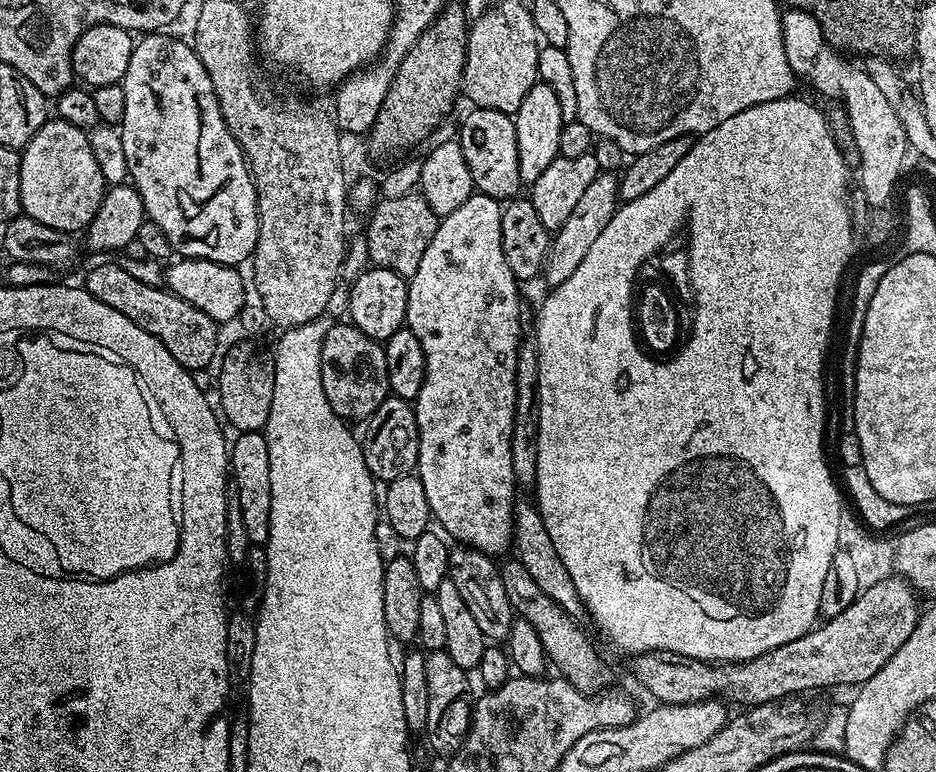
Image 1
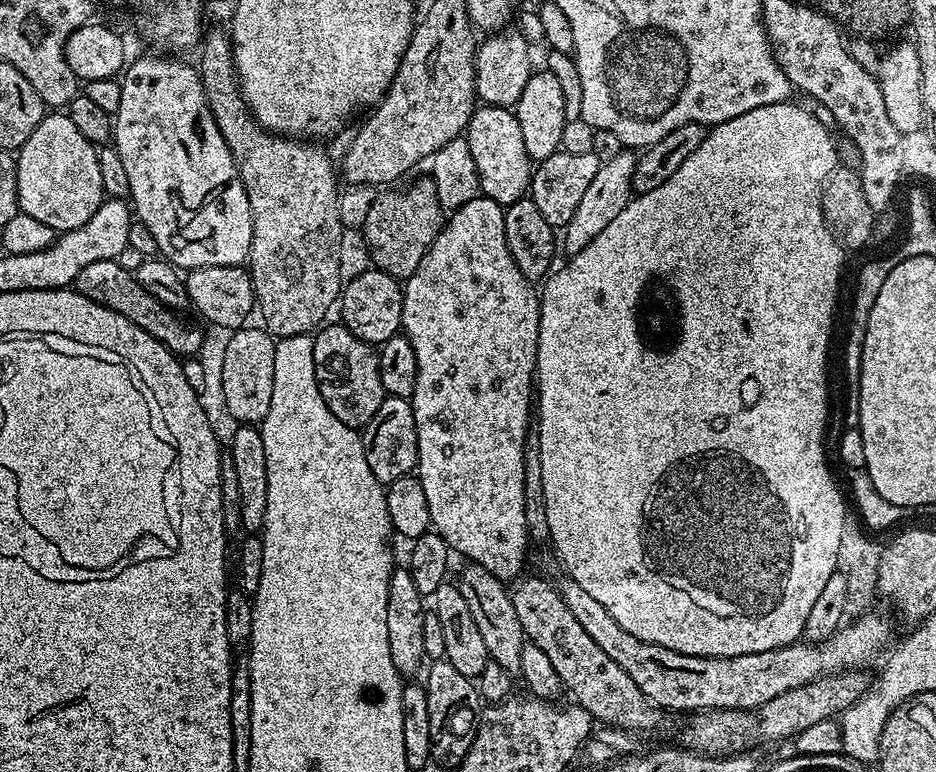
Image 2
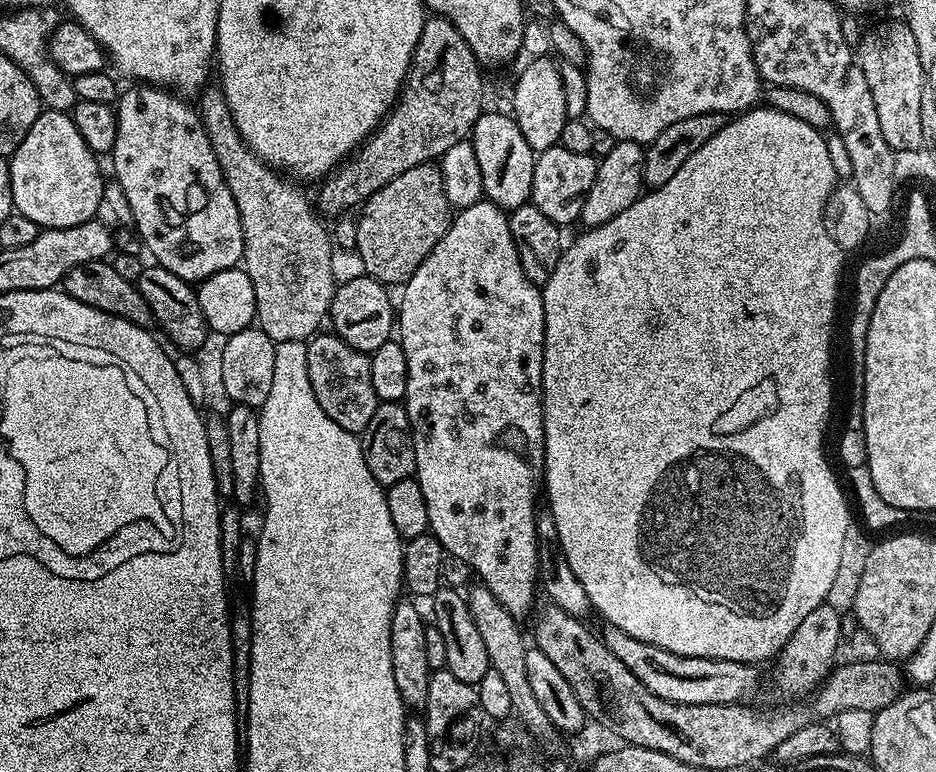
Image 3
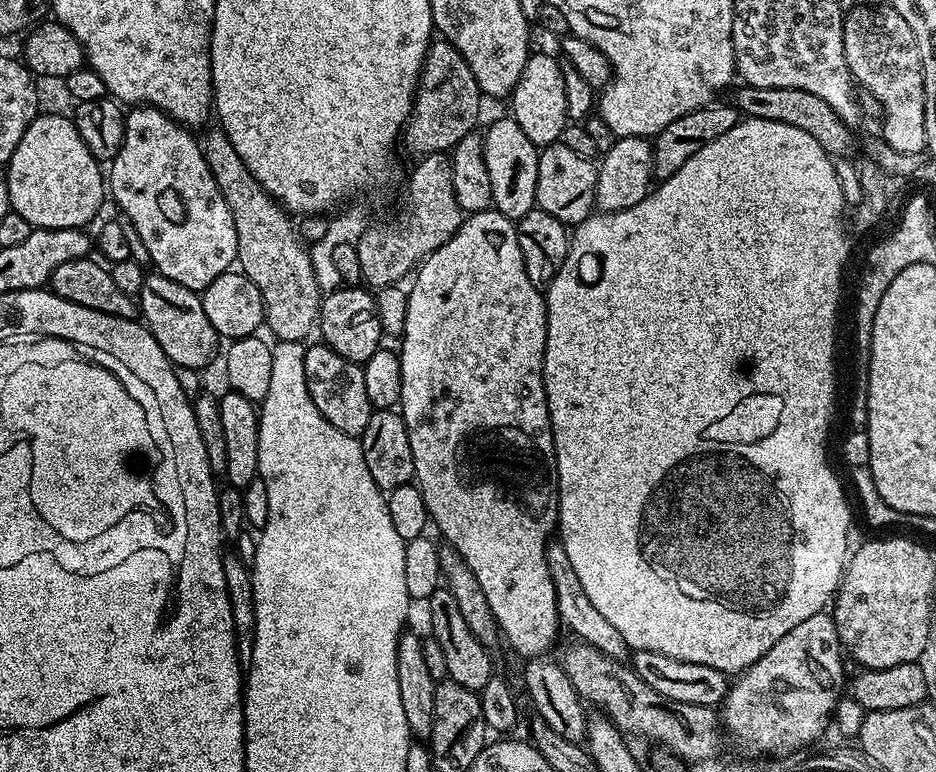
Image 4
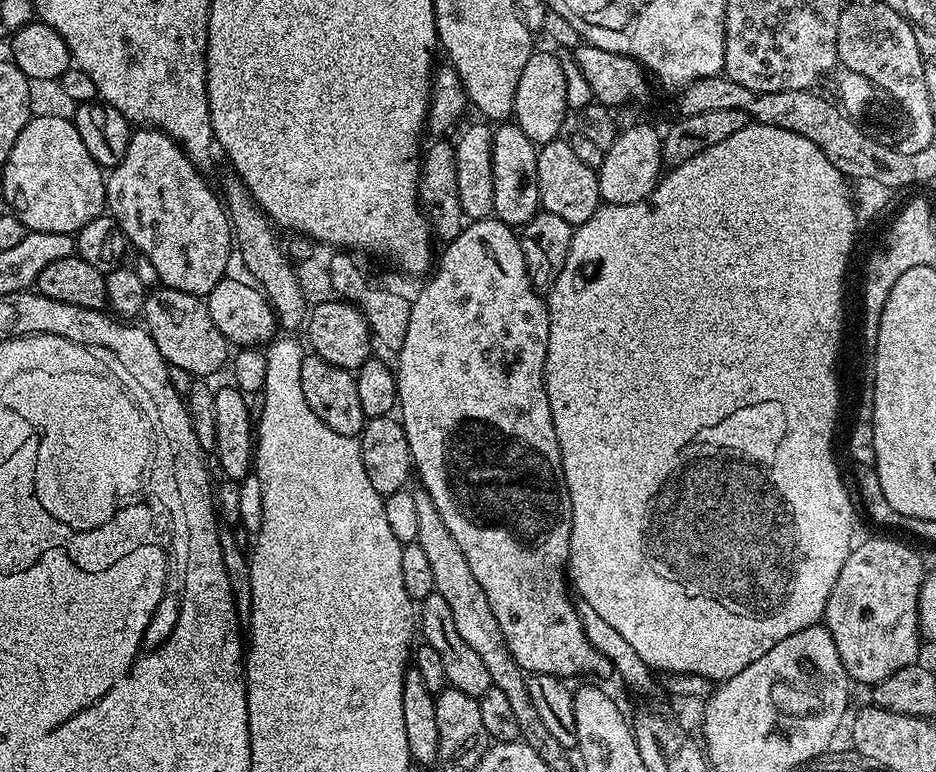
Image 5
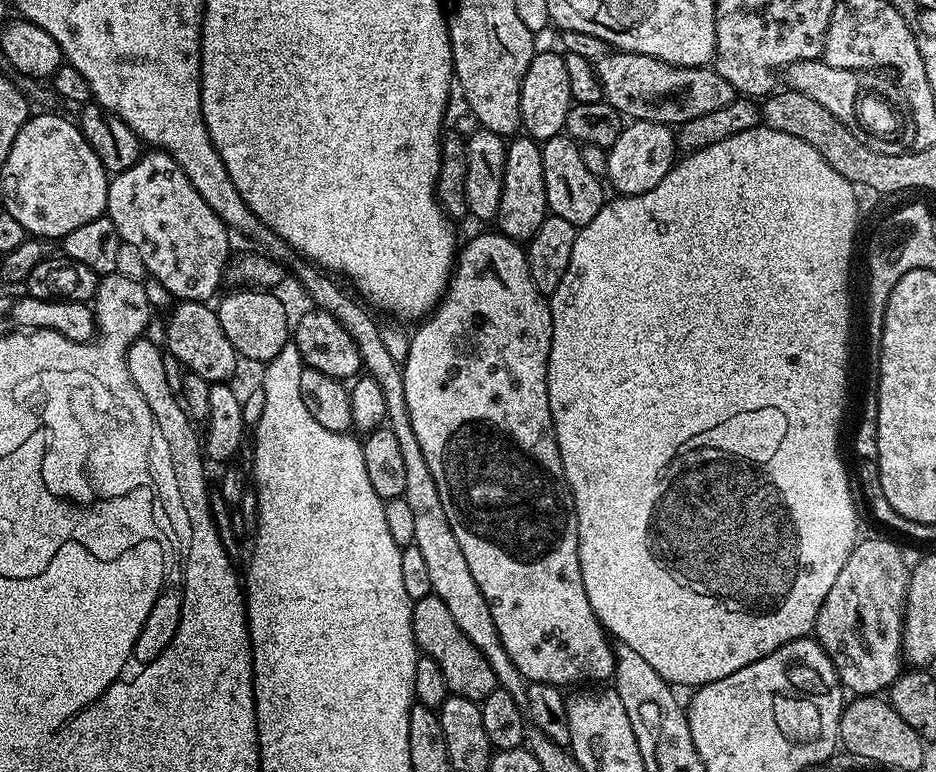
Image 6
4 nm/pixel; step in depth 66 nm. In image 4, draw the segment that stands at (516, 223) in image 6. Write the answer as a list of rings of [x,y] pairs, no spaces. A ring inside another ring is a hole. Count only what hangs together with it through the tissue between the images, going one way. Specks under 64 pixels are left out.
[[[504,114],[488,129],[483,129],[484,157],[486,171],[490,173],[490,190],[495,211],[513,222],[520,220],[532,208],[537,207],[536,187],[538,186],[538,146],[522,134],[522,126],[511,115]]]

